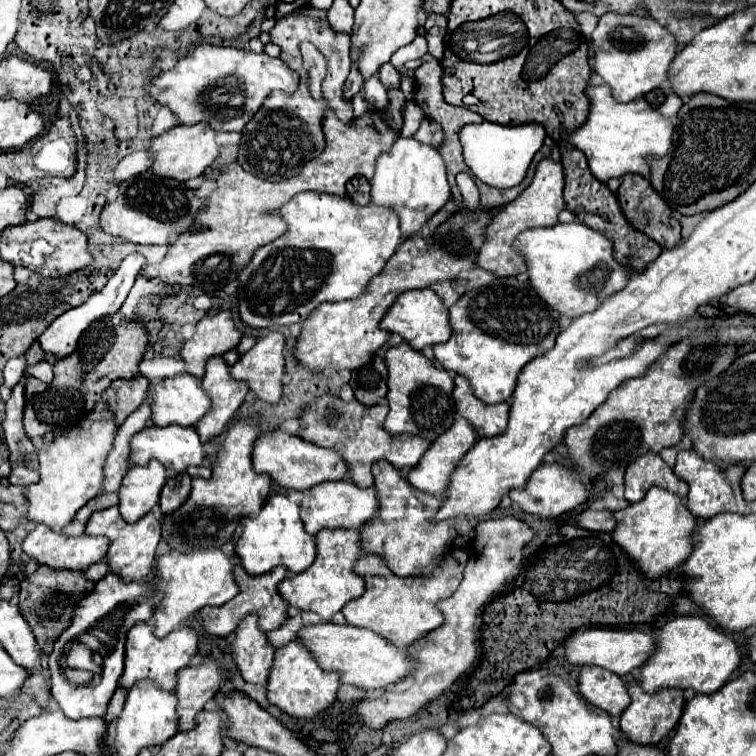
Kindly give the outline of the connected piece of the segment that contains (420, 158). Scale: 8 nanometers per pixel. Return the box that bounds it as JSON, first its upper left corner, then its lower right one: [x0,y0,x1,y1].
[371,136,451,238]

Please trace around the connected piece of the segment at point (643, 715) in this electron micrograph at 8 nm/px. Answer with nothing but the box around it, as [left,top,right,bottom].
[619,684,685,746]

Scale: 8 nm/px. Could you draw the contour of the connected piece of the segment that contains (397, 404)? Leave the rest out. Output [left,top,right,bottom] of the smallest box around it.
[385,342,455,442]

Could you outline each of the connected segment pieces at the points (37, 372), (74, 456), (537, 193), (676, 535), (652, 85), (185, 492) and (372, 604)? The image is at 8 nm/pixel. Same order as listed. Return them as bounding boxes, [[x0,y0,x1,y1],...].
[[27,362,53,382],[25,404,117,530],[477,158,563,278],[611,488,697,580],[591,14,677,102],[161,472,191,514],[341,554,467,648]]

